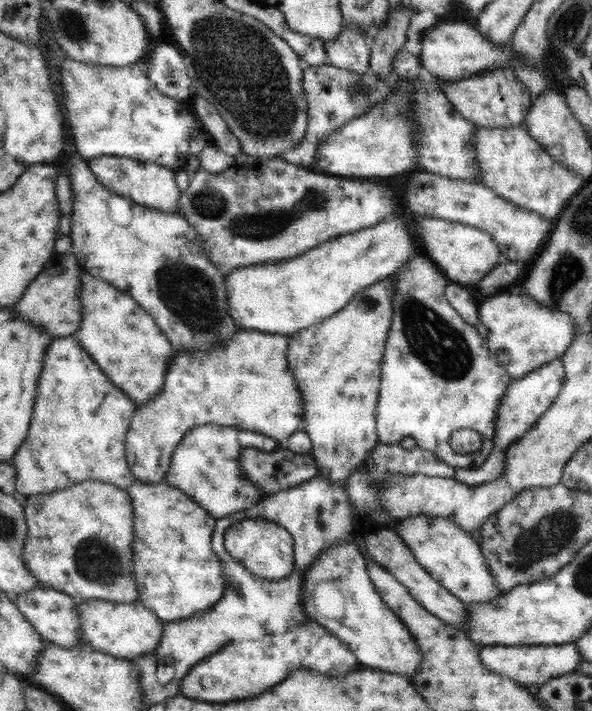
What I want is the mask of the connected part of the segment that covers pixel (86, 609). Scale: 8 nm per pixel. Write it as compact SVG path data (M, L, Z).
M89 598L77 604L81 614L83 642L94 650L121 659L148 655L159 645L164 622L156 613L148 610L140 601L130 604L110 602L99 598Z

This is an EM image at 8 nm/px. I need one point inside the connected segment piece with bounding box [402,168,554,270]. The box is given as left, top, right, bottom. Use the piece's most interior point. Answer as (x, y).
(520, 235)

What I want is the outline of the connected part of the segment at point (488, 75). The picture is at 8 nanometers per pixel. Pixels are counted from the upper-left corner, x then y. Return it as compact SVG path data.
M505 66L487 70L480 75L472 75L466 79L446 82L442 90L446 98L465 119L476 127L484 128L522 126L533 101L527 88L516 79L514 70Z

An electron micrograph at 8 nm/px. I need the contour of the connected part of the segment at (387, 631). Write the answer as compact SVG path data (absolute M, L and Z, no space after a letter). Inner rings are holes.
M355 540L339 542L323 550L319 558L310 565L303 580L303 607L308 620L317 622L328 632L336 635L352 651L360 665L399 674L412 682L423 664L423 654L415 638L398 615L392 612L392 609L374 590L366 570L365 560Z

